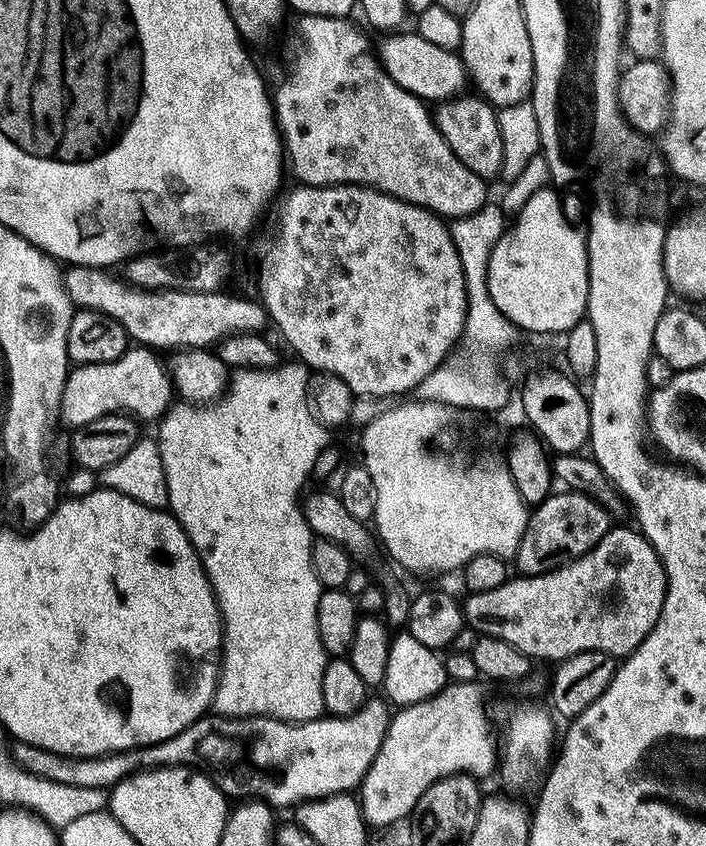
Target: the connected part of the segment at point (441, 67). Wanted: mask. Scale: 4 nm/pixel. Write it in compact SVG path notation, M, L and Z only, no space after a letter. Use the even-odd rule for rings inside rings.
M416 30L404 31L385 35L384 41L378 44L380 65L390 74L390 78L394 78L402 90L425 102L443 102L461 95L465 91L464 83L467 85L470 77L459 55L450 49L434 46Z

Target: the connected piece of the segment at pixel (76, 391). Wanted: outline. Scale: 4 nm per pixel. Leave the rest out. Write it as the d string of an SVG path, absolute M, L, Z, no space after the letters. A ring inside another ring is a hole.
M129 346L121 356L115 360L98 362L97 364L82 364L73 367L68 373L62 398L60 399L60 411L58 413L61 421L65 420L69 424L69 429L75 430L86 426L95 419L102 419L103 416L119 414L118 412L133 412L136 416L141 416L144 420L159 421L161 417L169 411L174 397L174 380L169 369L159 360L157 353L149 347Z

